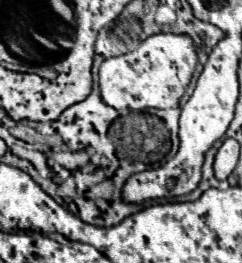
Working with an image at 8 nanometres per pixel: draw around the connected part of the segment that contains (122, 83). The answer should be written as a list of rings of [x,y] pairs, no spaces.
[[[152,34],[136,50],[114,56],[100,66],[100,96],[102,100],[116,108],[146,110],[146,108],[174,108],[178,106],[190,78],[196,70],[198,56],[196,44],[190,36],[176,34]]]

